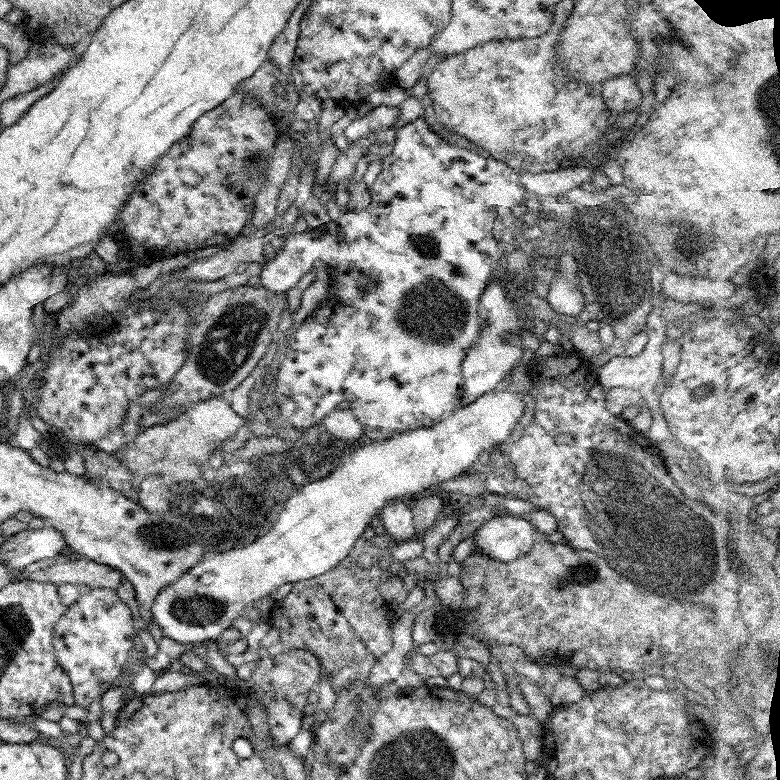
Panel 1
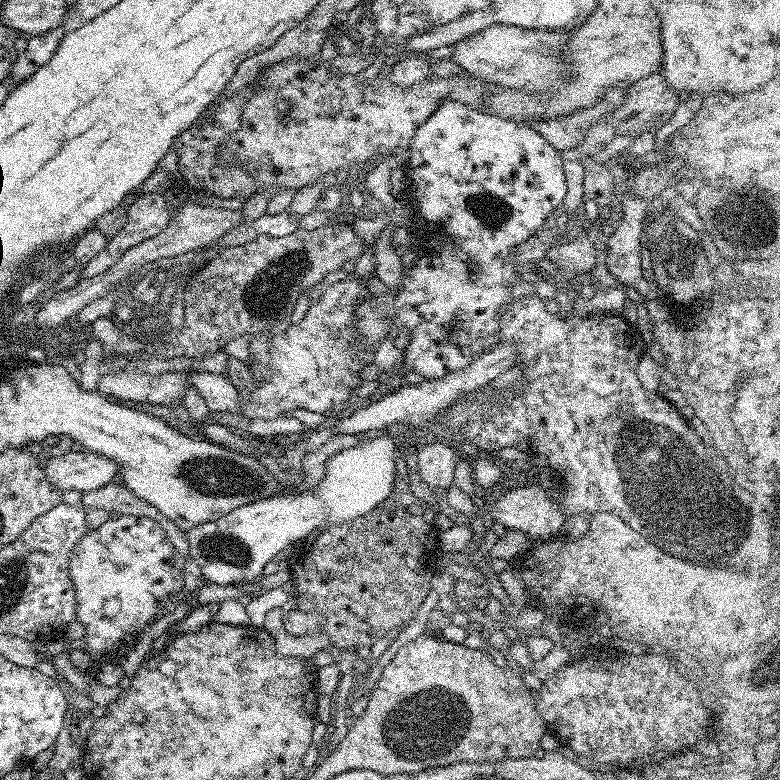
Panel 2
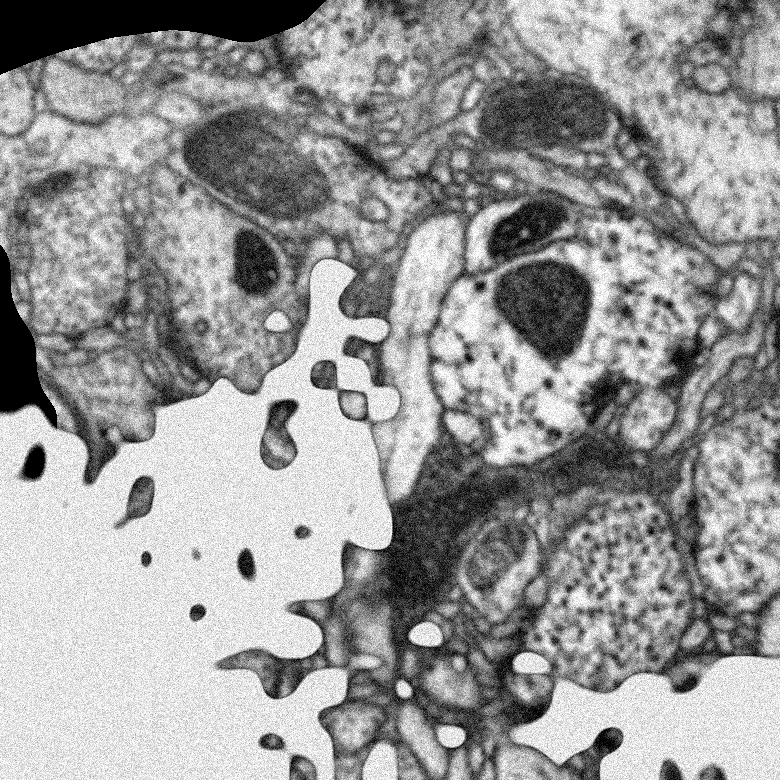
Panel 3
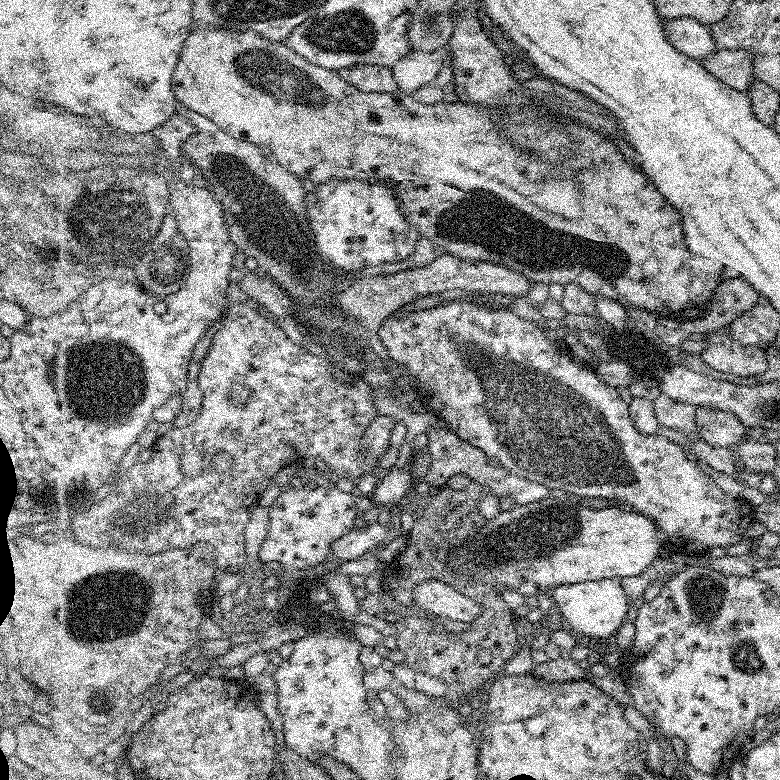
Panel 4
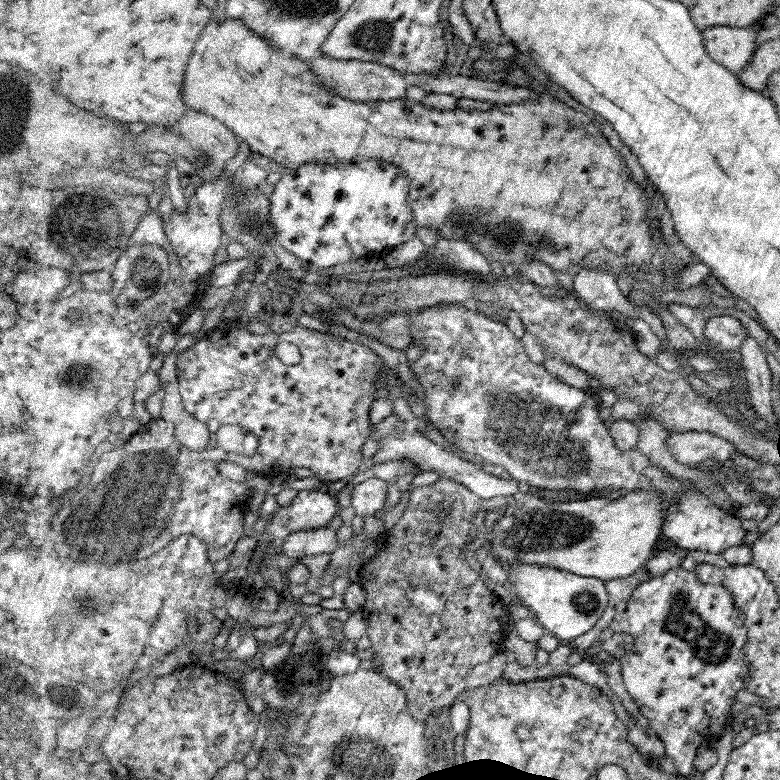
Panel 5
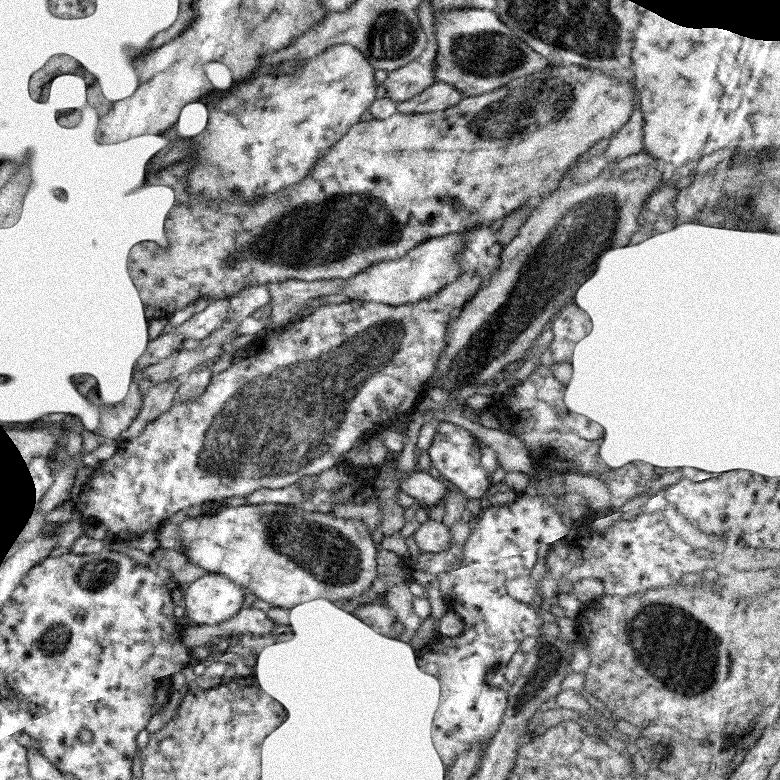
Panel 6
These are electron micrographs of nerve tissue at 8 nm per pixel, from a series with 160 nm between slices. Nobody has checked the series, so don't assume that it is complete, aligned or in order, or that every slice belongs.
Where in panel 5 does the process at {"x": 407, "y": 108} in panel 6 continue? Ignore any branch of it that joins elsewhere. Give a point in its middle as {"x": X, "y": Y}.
{"x": 357, "y": 80}

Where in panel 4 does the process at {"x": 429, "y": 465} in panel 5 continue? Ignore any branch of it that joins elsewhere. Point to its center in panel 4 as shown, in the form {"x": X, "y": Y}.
{"x": 523, "y": 493}

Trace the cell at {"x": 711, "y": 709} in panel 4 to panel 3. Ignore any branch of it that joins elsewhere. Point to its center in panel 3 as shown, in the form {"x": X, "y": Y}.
{"x": 352, "y": 726}

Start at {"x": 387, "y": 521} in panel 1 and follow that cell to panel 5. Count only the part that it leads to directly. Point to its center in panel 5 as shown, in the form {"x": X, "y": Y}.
{"x": 369, "y": 497}

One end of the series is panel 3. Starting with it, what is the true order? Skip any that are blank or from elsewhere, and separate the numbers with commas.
3, 1, 2, 5, 4, 6

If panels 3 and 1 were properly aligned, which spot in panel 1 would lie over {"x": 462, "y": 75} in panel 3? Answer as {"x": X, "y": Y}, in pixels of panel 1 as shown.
{"x": 673, "y": 318}

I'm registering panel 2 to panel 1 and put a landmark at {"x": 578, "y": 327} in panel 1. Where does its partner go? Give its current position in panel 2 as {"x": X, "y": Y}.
{"x": 632, "y": 302}

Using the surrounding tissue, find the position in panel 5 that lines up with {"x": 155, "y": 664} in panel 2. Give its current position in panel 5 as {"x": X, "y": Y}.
{"x": 632, "y": 724}

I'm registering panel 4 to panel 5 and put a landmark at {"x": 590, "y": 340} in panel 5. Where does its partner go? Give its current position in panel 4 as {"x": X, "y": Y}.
{"x": 608, "y": 344}

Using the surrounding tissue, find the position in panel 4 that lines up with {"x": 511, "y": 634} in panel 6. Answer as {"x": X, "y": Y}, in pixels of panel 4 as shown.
{"x": 274, "y": 602}

